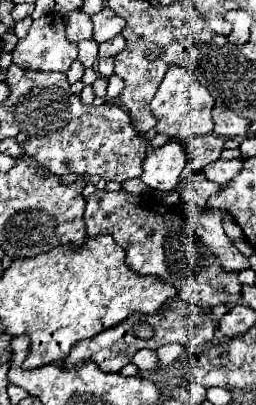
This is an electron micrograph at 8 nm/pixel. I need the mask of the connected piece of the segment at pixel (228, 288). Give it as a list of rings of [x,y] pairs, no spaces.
[[[94,191],[86,199],[84,209],[86,235],[112,235],[126,251],[126,263],[140,275],[160,275],[166,283],[178,289],[178,297],[190,305],[210,309],[214,305],[234,307],[240,299],[240,283],[236,271],[220,271],[218,259],[202,247],[196,235],[186,235],[184,219],[170,207],[158,201],[144,199],[126,191]]]

